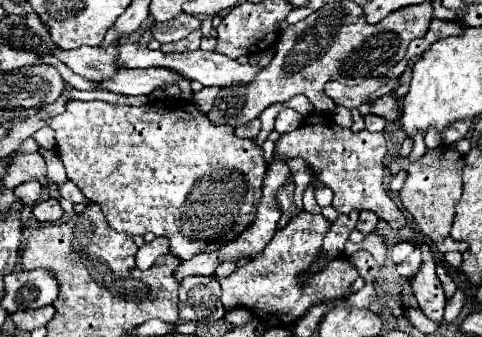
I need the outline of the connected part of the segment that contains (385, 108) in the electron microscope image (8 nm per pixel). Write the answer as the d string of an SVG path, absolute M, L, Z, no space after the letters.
M383 95L383 99L379 99L373 107L371 107L373 115L379 115L387 121L395 121L397 119L397 99L391 95Z

